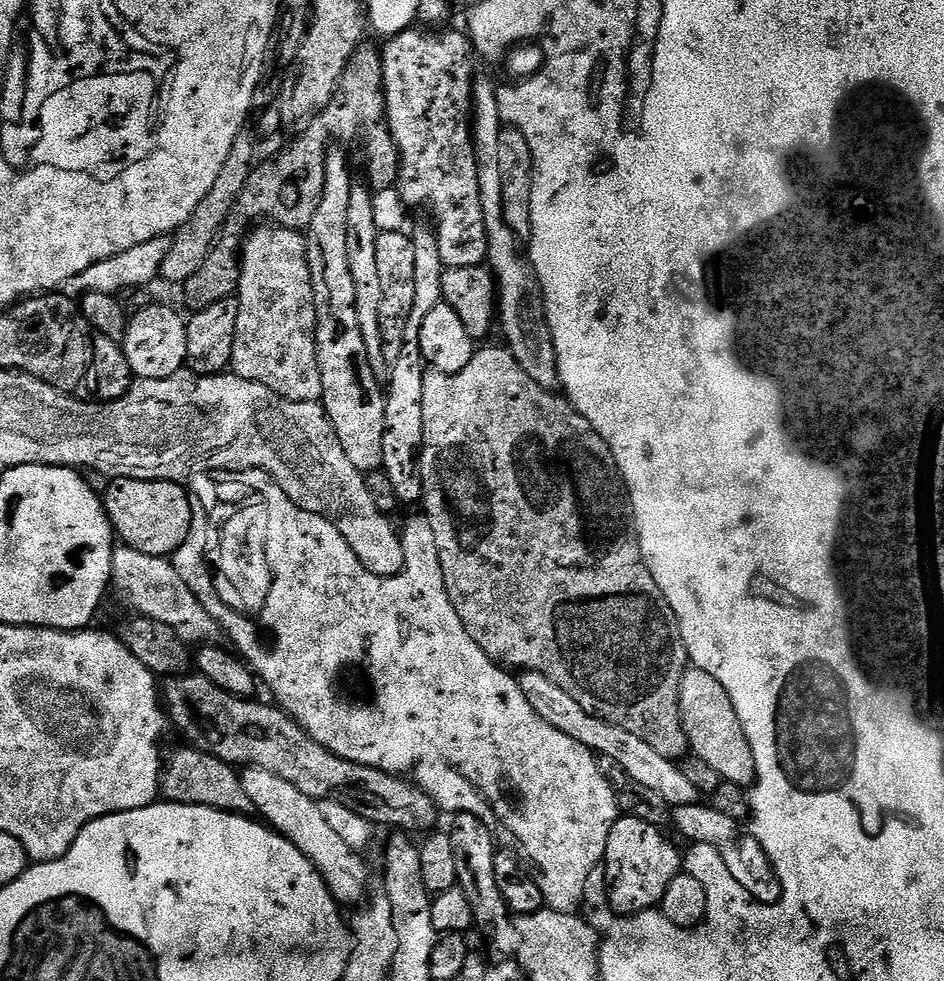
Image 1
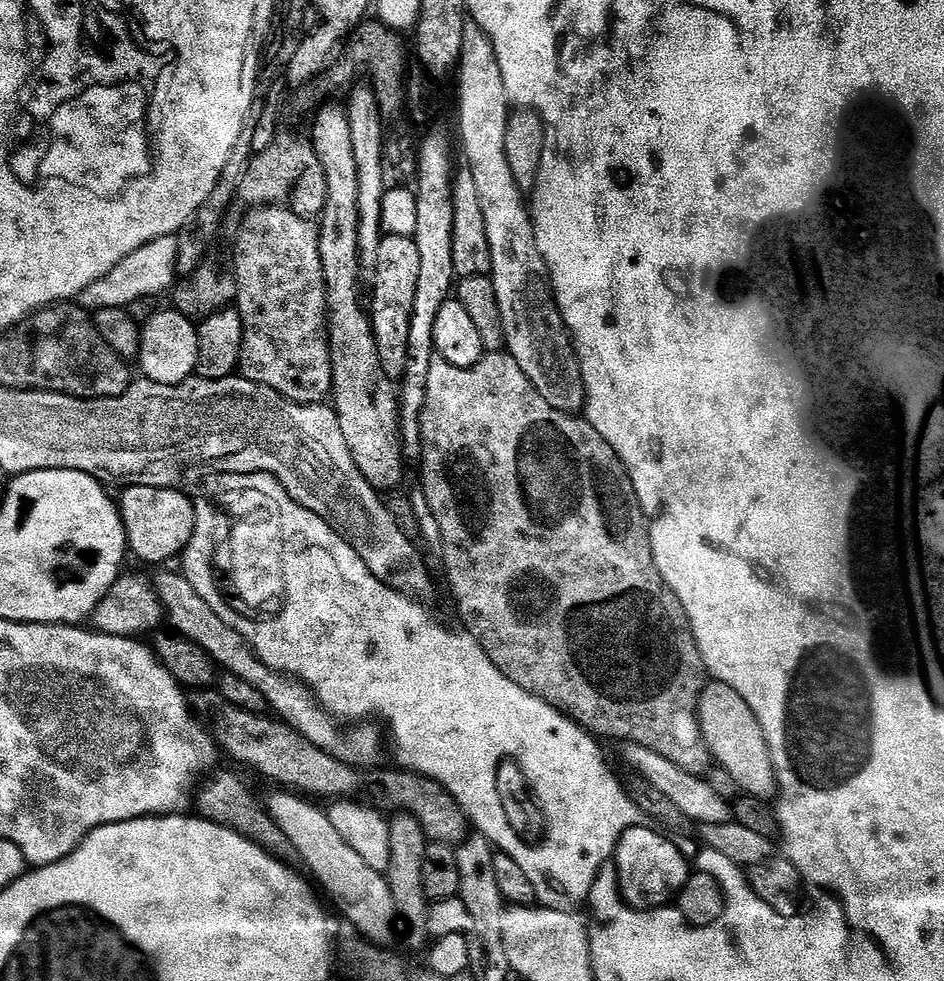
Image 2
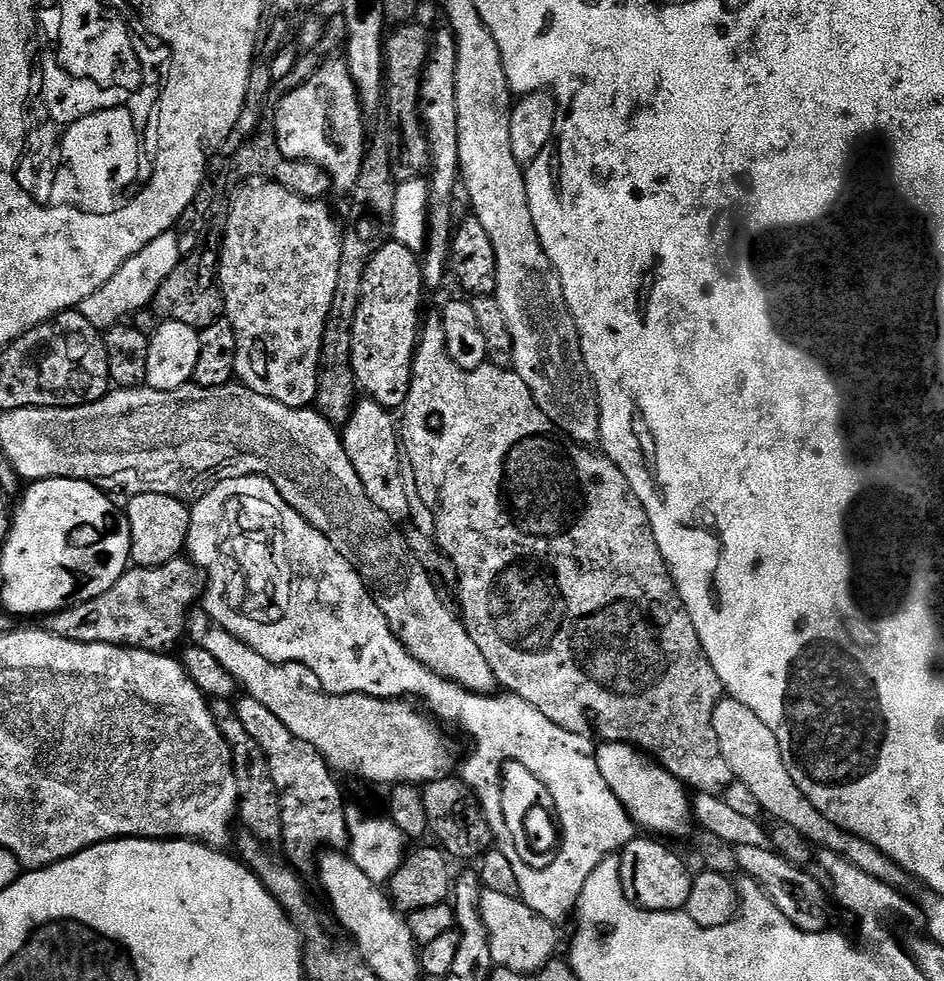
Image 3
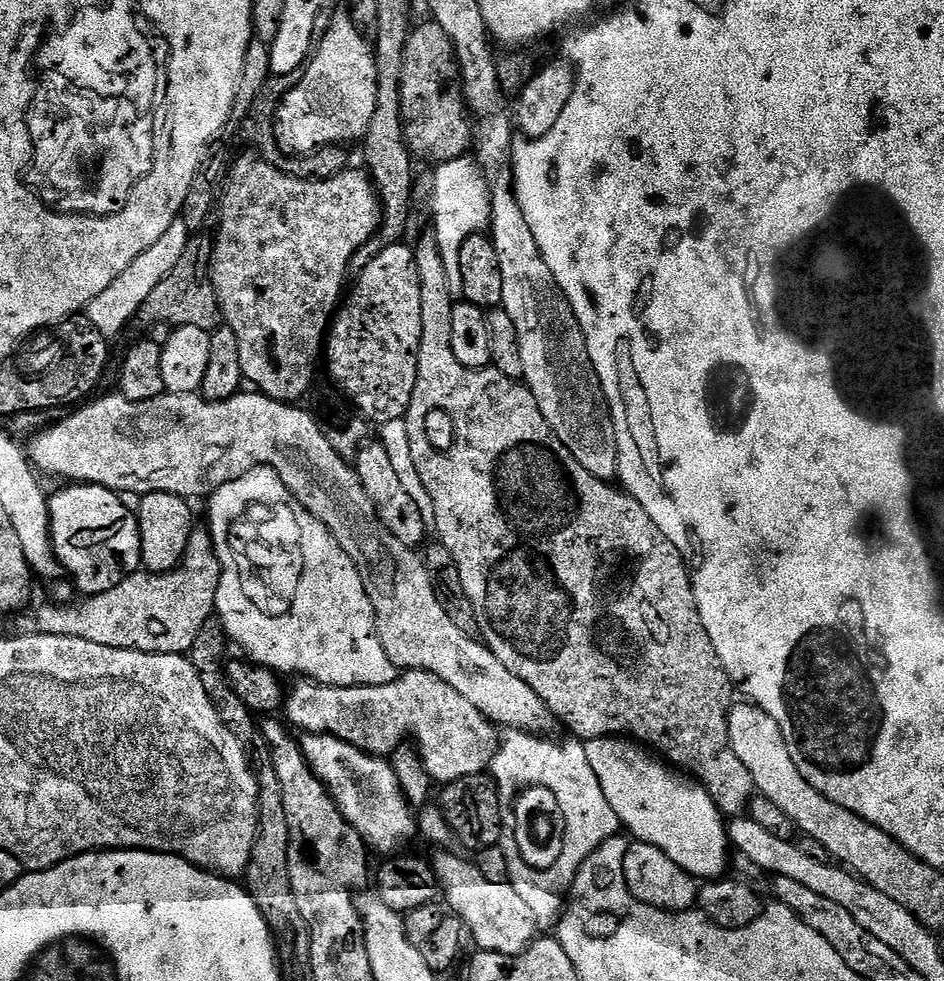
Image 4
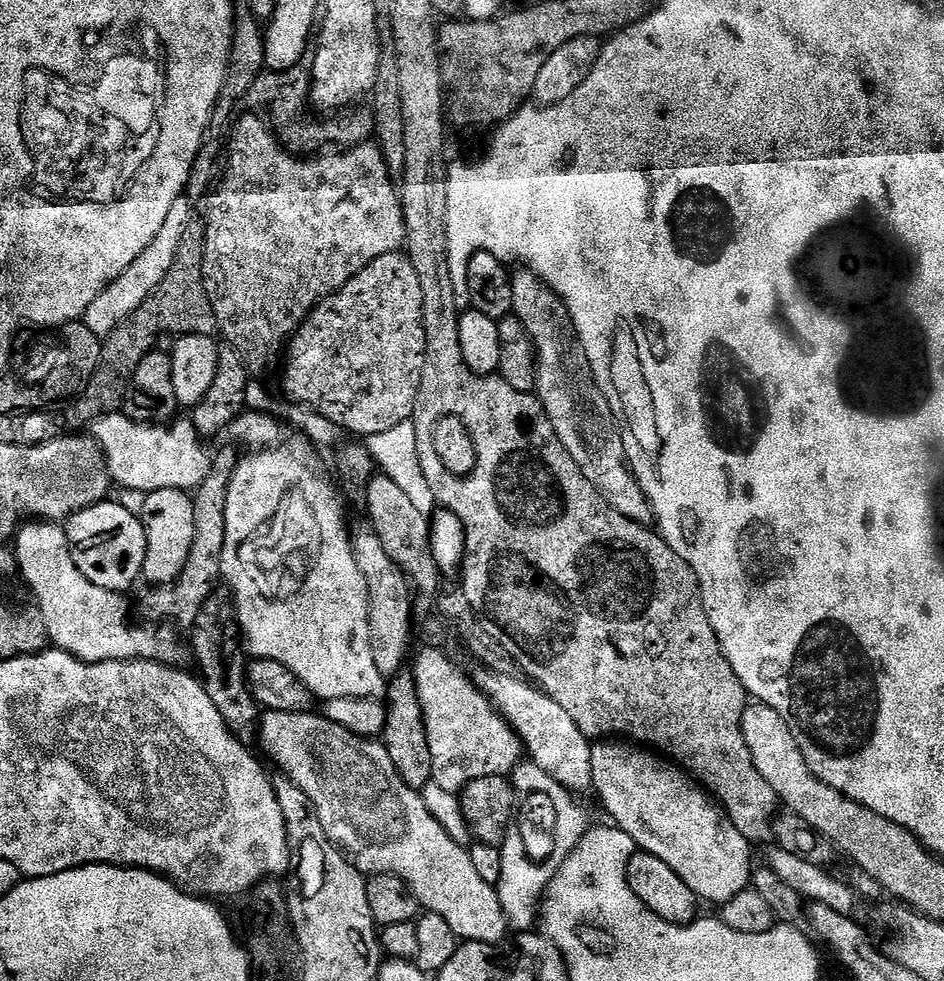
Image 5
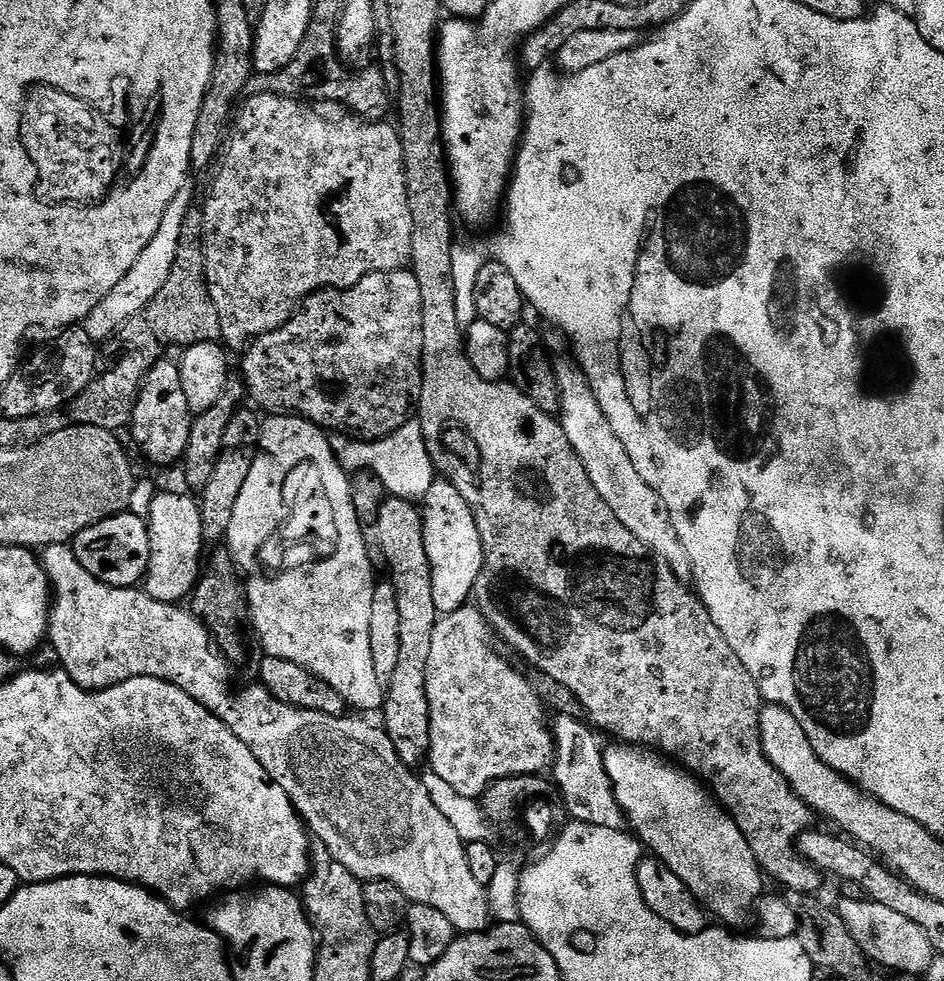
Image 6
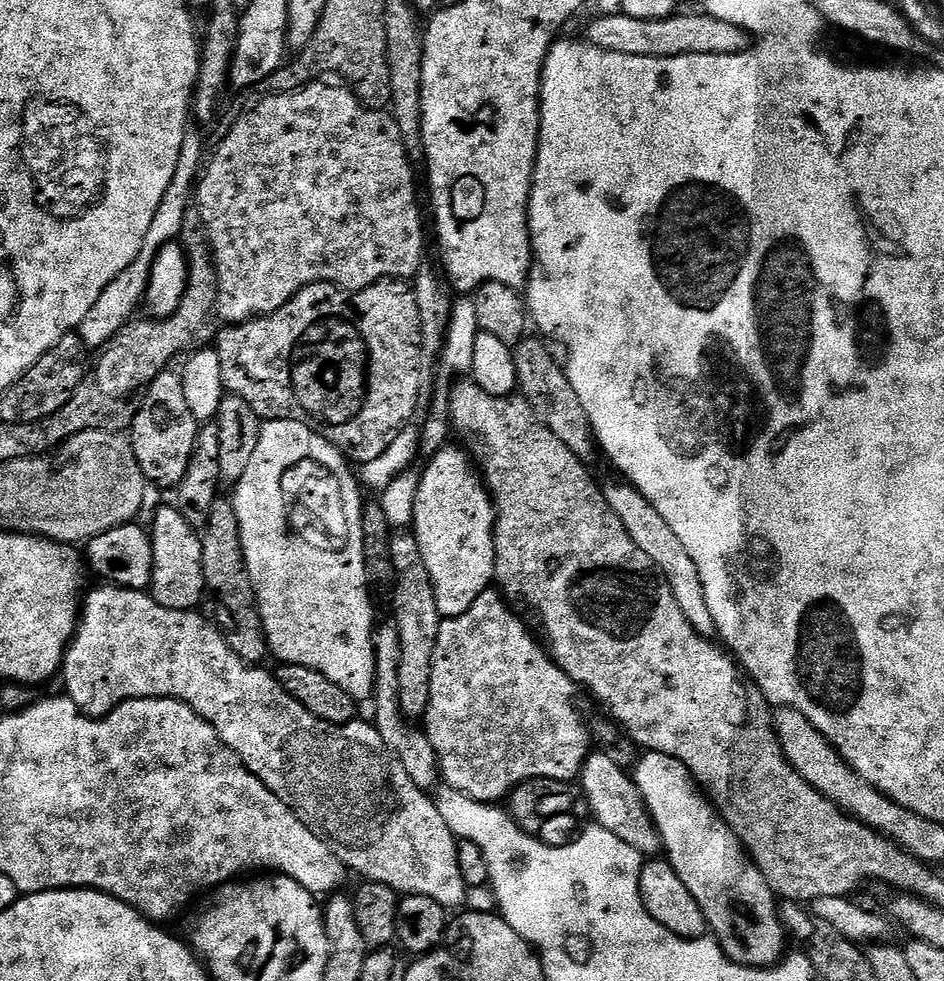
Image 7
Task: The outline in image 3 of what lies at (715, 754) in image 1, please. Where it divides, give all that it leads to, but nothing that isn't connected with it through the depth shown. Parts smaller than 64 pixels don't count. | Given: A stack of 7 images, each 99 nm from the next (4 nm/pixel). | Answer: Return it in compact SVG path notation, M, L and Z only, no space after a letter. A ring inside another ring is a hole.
M721 698L716 701L716 709L712 714L714 734L718 734L718 746L722 750L722 758L730 766L733 777L744 784L758 798L761 809L772 815L773 821L781 820L786 826L794 826L798 834L811 840L813 845L820 846L837 856L843 856L858 870L866 870L874 878L884 884L900 886L906 880L904 869L891 860L886 853L878 850L869 840L854 836L838 827L832 820L826 819L818 809L794 786L794 778L790 778L790 770L786 770L786 762L782 762L782 750L778 750L778 738L770 734L770 726L754 714L742 702L731 698Z

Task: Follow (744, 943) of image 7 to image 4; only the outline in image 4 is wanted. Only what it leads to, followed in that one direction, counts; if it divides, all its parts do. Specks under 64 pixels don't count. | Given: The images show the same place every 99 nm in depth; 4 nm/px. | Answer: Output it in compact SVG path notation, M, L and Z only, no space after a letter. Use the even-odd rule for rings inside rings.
M594 738L584 744L584 749L594 774L598 774L606 802L614 806L621 825L629 828L639 843L662 850L670 862L697 881L716 882L727 873L724 871L730 853L728 826L702 785L659 759L651 760L639 743L628 738Z

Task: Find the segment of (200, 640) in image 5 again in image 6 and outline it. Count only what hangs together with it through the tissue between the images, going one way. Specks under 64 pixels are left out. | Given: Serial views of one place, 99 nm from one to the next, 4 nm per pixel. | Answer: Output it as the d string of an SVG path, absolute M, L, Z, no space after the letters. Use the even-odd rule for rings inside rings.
M227 550L216 552L206 560L206 567L190 597L190 611L208 628L208 633L225 660L237 673L259 677L262 652L250 635L250 613L248 610L248 590L246 581Z

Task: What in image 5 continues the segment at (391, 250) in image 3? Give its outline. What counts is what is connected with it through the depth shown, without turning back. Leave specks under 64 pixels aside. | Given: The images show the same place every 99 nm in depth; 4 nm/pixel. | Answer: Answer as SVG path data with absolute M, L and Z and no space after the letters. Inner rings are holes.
M403 251L391 252L390 254L382 254L382 258L374 258L374 262L370 262L370 266L366 266L357 276L353 276L350 282L346 282L346 286L342 286L340 292L334 293L332 296L328 296L321 304L317 304L316 308L312 313L304 319L304 325L300 327L296 335L292 337L290 343L286 348L286 363L283 365L284 368L284 392L289 401L293 404L304 404L306 407L311 408L313 411L317 412L323 418L328 418L330 422L336 423L340 428L344 430L345 433L351 434L353 432L353 437L356 438L367 438L372 435L382 434L383 431L391 430L394 426L398 426L399 423L404 423L407 420L412 419L414 414L414 406L416 404L416 399L418 398L418 390L420 389L420 383L422 382L422 370L424 369L424 355L426 354L426 334L424 333L424 315L422 314L422 286L418 283L418 274L414 271L414 262L410 262L410 258Z

